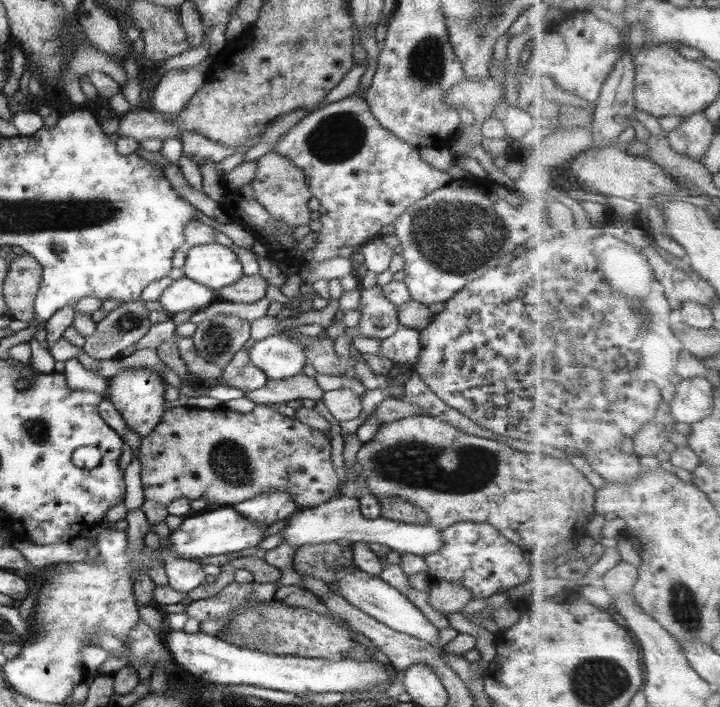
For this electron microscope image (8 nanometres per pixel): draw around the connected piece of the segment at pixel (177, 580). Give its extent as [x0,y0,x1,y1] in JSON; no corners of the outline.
[163,556,208,593]

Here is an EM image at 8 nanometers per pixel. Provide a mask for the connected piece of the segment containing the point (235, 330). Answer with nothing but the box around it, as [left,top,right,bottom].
[192,315,250,368]

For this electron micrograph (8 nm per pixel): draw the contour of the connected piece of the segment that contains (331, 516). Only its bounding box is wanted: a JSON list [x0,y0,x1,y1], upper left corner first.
[279,494,442,558]

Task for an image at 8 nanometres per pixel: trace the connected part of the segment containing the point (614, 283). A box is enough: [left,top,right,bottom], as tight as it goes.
[411,226,686,453]

